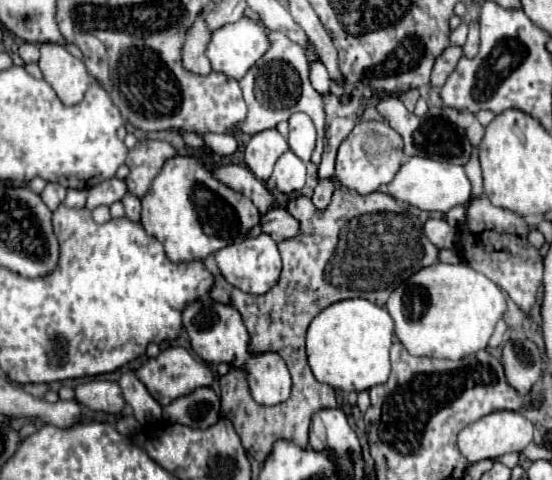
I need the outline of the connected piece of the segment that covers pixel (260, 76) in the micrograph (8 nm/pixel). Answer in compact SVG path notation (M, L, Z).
M267 30L267 38L269 38L269 50L239 80L239 88L241 88L243 100L247 104L247 118L243 122L239 122L235 128L241 134L253 136L253 134L263 132L267 128L275 128L277 122L287 120L295 112L305 112L313 120L313 124L317 128L317 152L315 152L315 158L311 162L319 164L321 162L321 154L323 154L325 112L323 112L321 94L309 82L309 64L307 64L305 52L303 52L303 48L297 42L289 40L281 32Z

